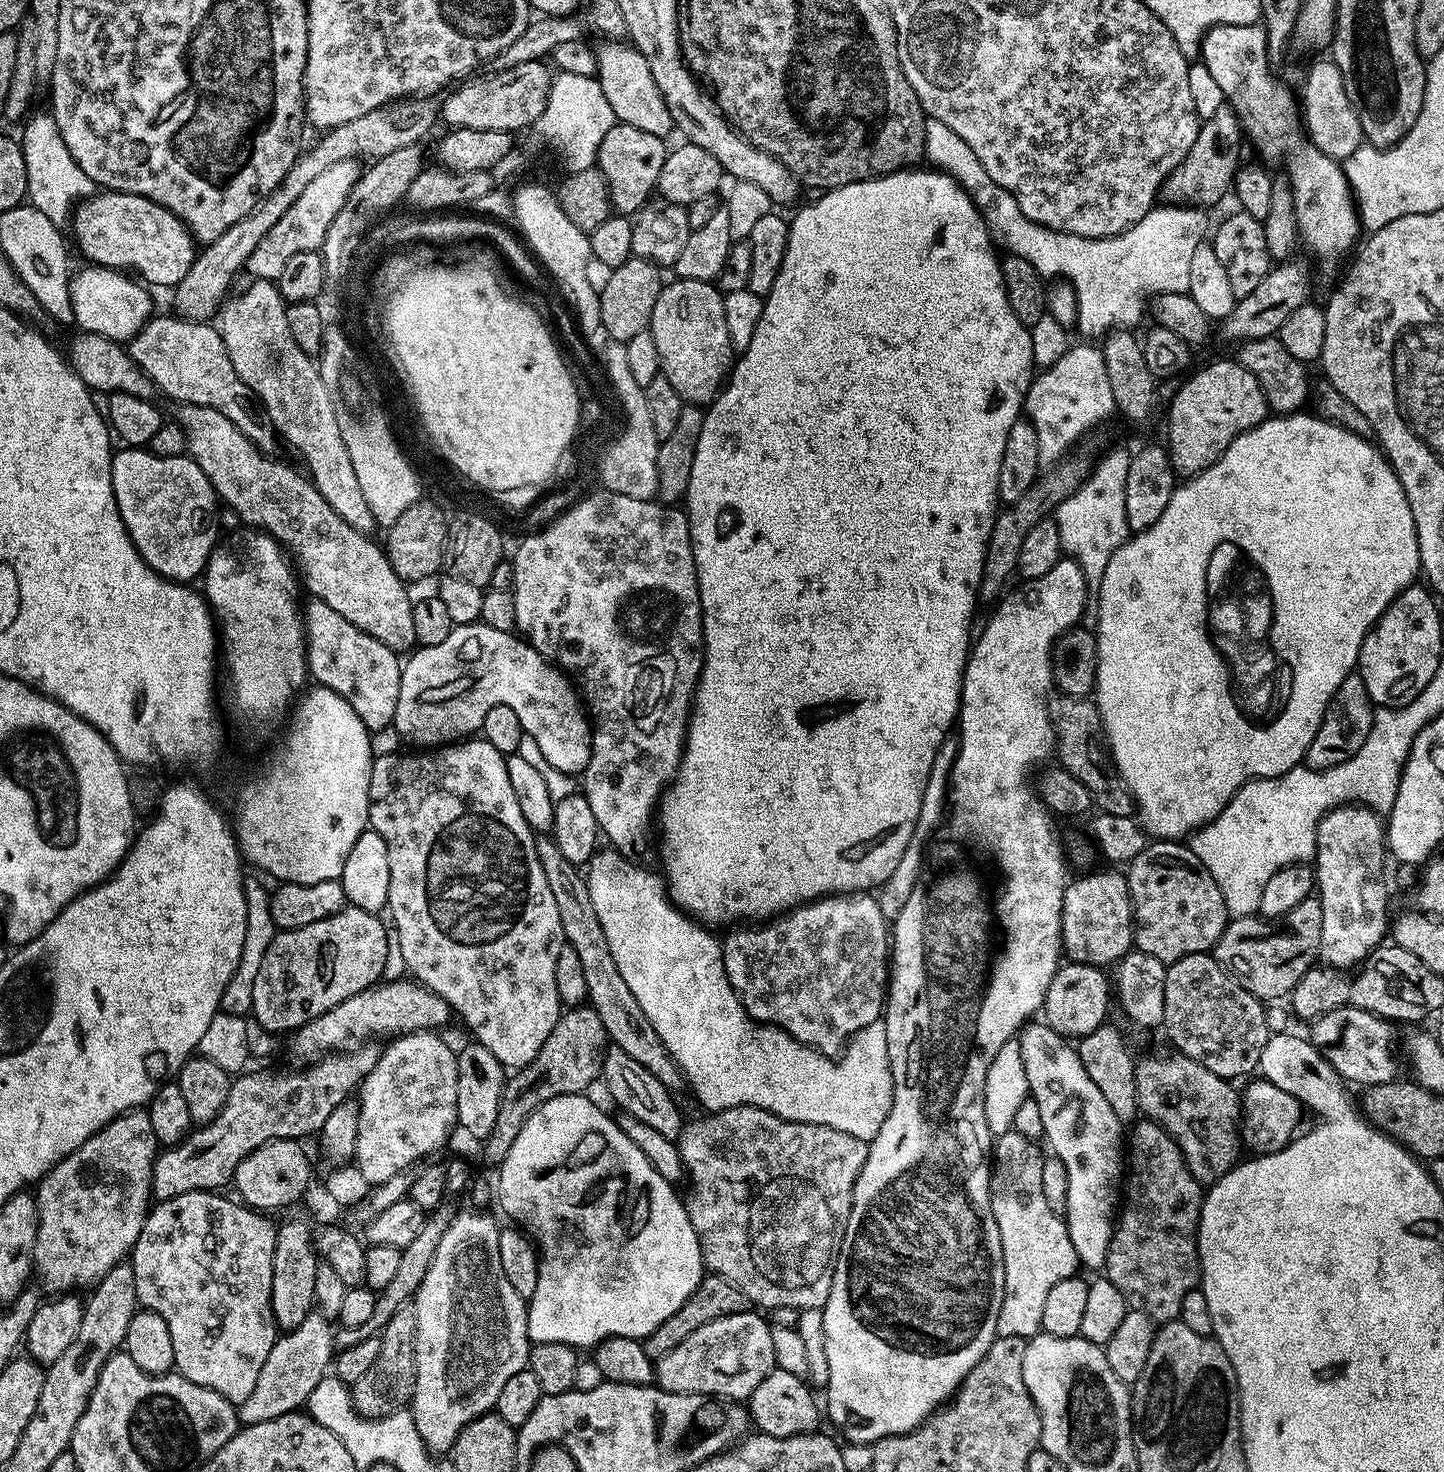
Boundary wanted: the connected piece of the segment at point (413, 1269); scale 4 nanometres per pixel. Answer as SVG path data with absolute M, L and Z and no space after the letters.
M445 1202L439 1208L427 1213L422 1230L418 1230L414 1242L410 1242L410 1246L400 1249L398 1271L394 1274L394 1282L390 1282L390 1286L379 1289L374 1314L370 1314L370 1322L362 1322L362 1326L353 1328L340 1326L335 1329L334 1344L337 1349L349 1348L354 1346L354 1342L362 1342L366 1338L383 1332L386 1322L390 1322L390 1318L394 1318L396 1311L405 1307L415 1297L416 1291L422 1286L422 1278L426 1278L426 1270L430 1270L430 1262L434 1258L438 1242L442 1242L442 1234L446 1234L450 1222L458 1214L457 1209L452 1209L450 1204Z

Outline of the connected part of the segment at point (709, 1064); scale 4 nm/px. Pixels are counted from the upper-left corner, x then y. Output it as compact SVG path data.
M615 850L607 851L597 851L586 865L590 902L594 902L594 911L598 914L598 922L602 922L610 954L614 954L614 963L618 965L622 978L626 978L626 986L630 986L634 998L638 998L638 1006L646 1010L650 1026L658 1030L658 1038L662 1038L690 1088L692 1084L704 1110L715 1114L745 1104L770 1110L778 1114L778 1118L790 1122L825 1124L846 1134L876 1136L890 1114L894 1094L883 1019L876 1020L853 1036L846 1051L837 1060L823 1056L781 1028L753 1020L730 986L724 969L724 949L718 936L716 940L712 933L715 931L689 916L684 909L677 908L659 875L656 877L654 873L643 872L640 868L627 872L629 861Z

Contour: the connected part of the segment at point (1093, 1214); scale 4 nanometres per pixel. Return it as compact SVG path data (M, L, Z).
M1036 1023L1025 1024L1018 1036L1020 1048L1024 1051L1023 1062L1026 1066L1030 1096L1038 1102L1042 1112L1043 1139L1048 1140L1051 1151L1064 1163L1068 1182L1064 1208L1068 1233L1074 1242L1076 1253L1085 1269L1088 1267L1100 1270L1103 1269L1104 1260L1108 1256L1108 1247L1114 1231L1114 1217L1122 1200L1122 1173L1126 1168L1126 1148L1125 1145L1124 1148L1120 1145L1122 1122L1116 1117L1114 1110L1110 1110L1110 1102L1106 1102L1102 1090L1094 1086L1094 1078L1090 1078L1086 1066L1082 1066L1079 1051L1073 1045L1071 1048L1068 1045L1071 1043L1051 1024Z

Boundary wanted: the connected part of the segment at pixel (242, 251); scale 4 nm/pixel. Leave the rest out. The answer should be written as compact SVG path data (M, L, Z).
M405 98L403 100L393 100L392 103L382 106L378 110L370 110L370 114L362 114L362 118L353 118L350 122L342 122L342 126L329 128L323 133L320 144L316 144L312 149L301 151L300 155L290 166L290 170L282 178L282 182L268 195L261 198L230 230L218 234L216 240L203 245L196 253L196 260L186 270L186 278L174 286L171 293L172 304L175 315L185 320L195 320L197 322L208 322L220 311L220 305L224 303L229 295L228 287L232 284L232 279L245 267L250 254L274 230L274 225L278 223L278 218L294 206L294 198L306 190L306 185L311 180L322 174L326 166L334 166L334 162L343 160L355 160L357 158L375 158L385 156L393 150L402 150L402 146L420 144L423 136L438 124L438 104L432 98Z

